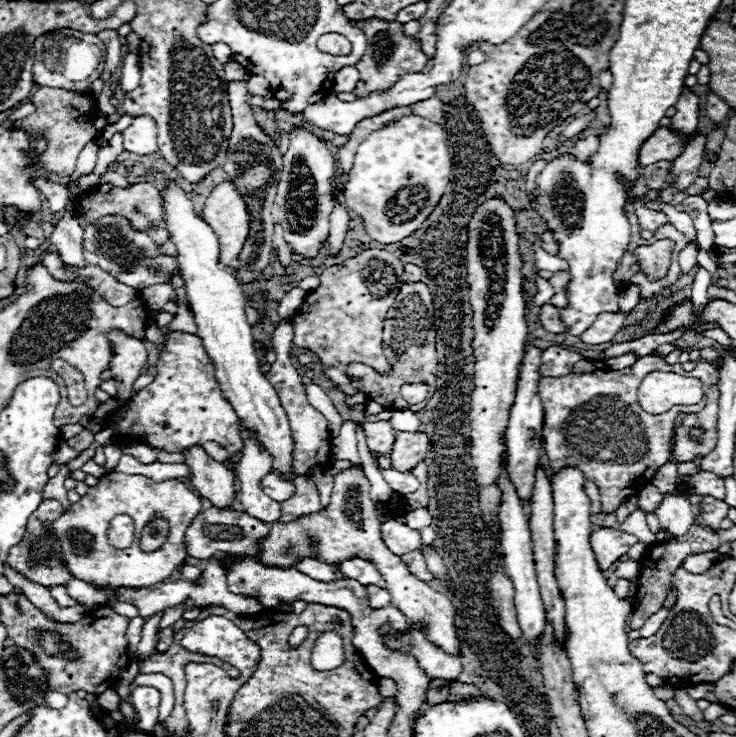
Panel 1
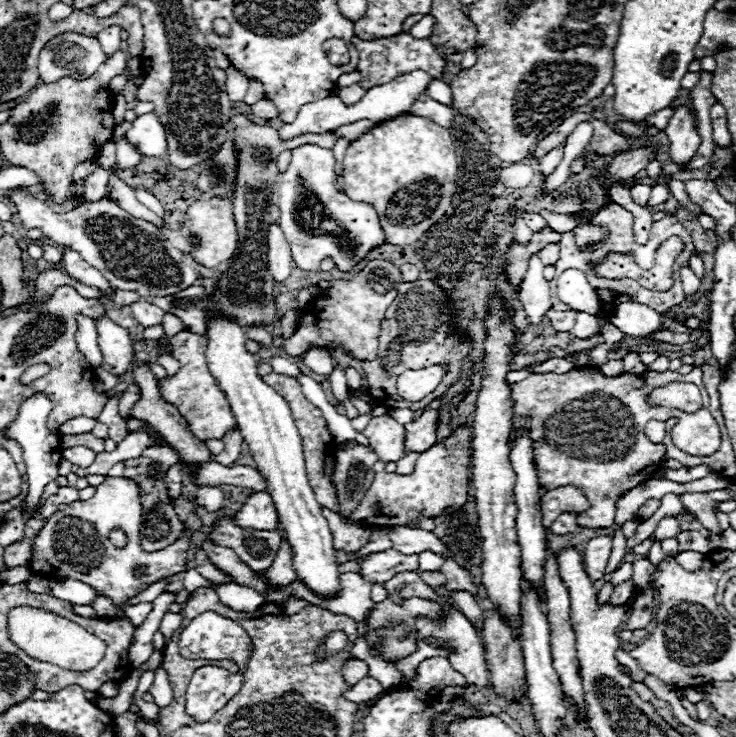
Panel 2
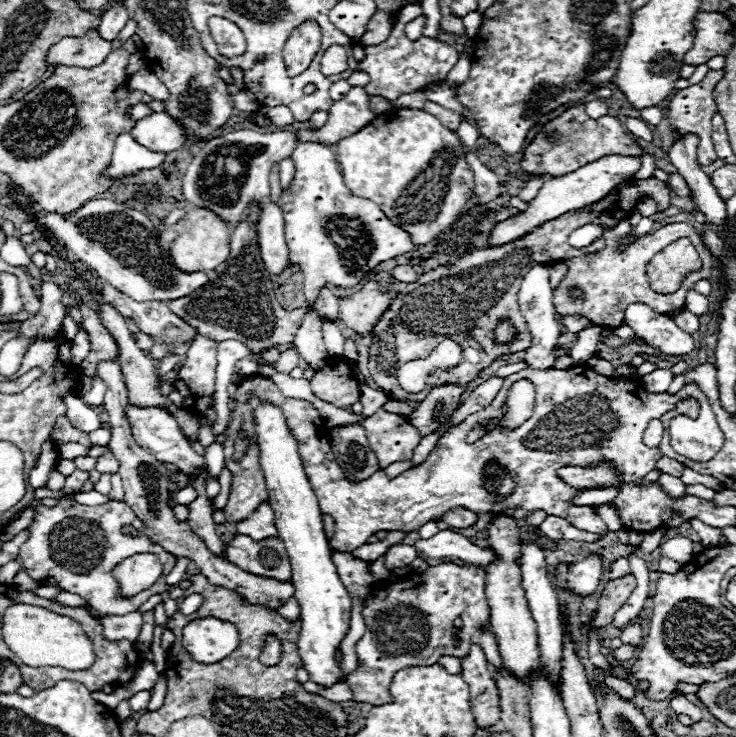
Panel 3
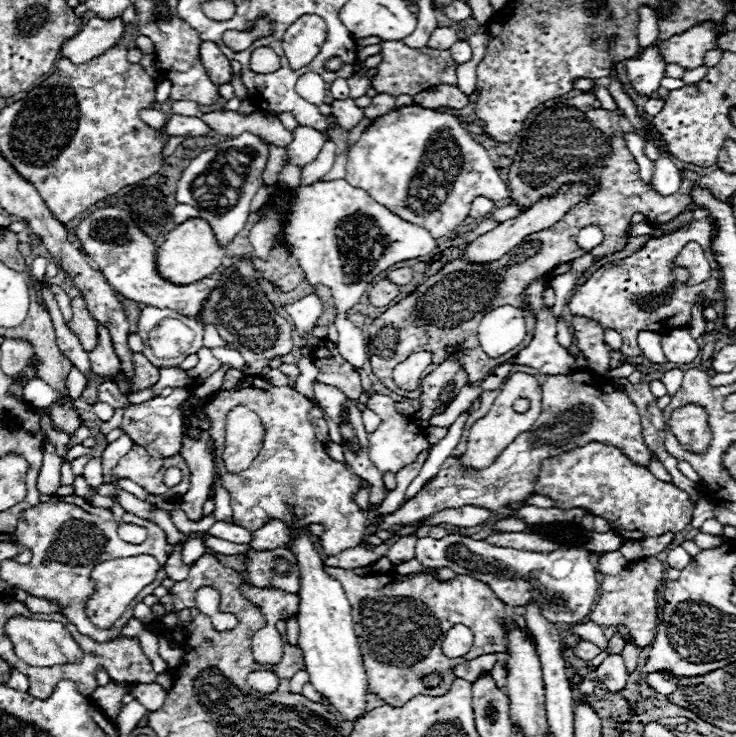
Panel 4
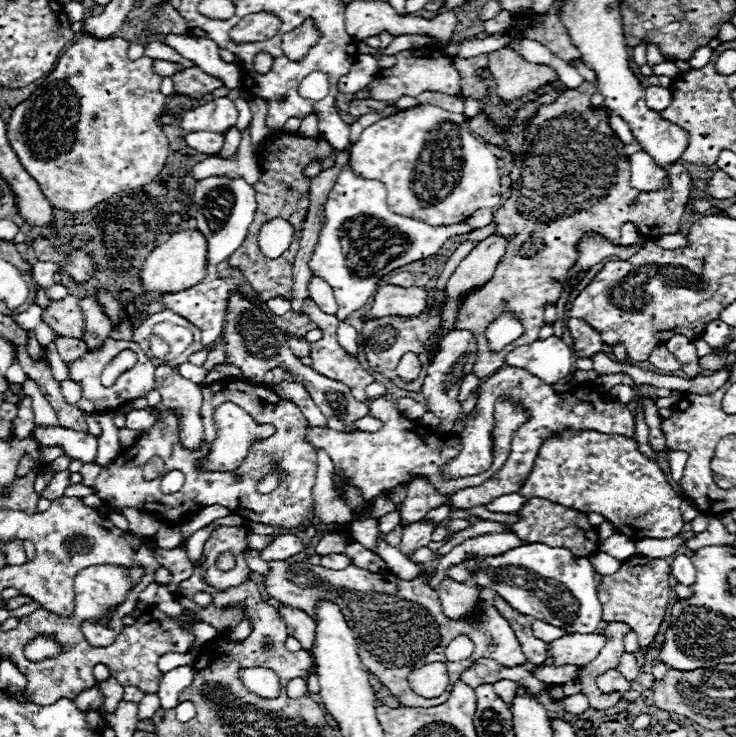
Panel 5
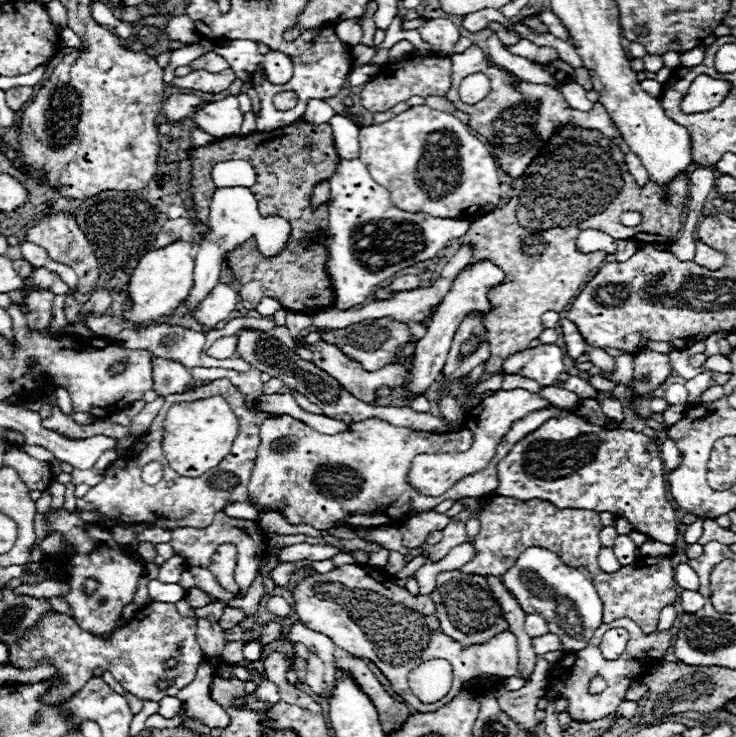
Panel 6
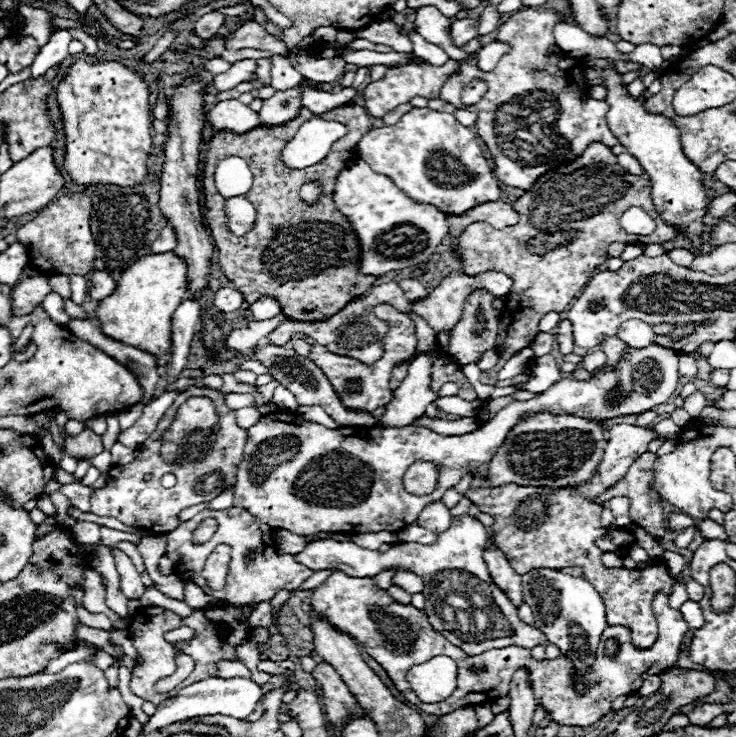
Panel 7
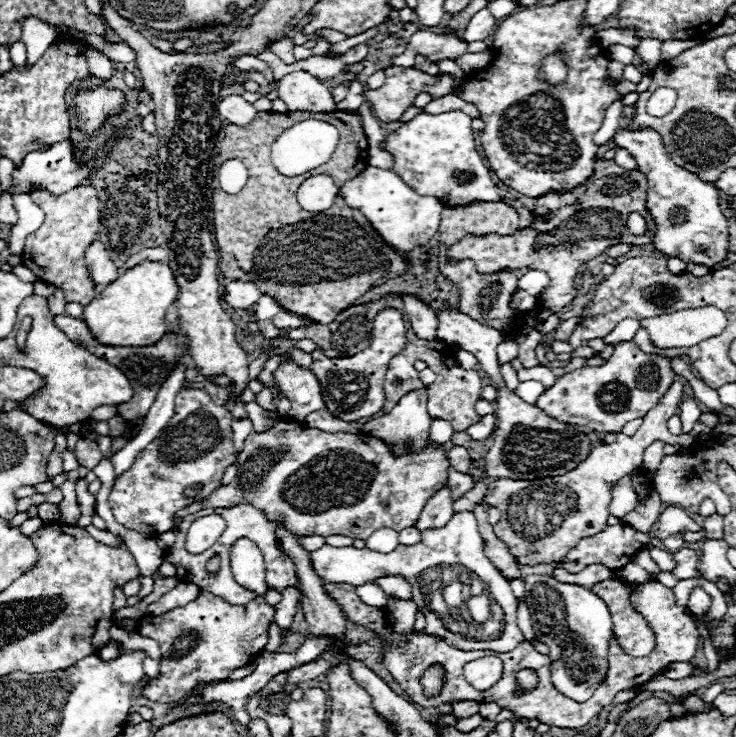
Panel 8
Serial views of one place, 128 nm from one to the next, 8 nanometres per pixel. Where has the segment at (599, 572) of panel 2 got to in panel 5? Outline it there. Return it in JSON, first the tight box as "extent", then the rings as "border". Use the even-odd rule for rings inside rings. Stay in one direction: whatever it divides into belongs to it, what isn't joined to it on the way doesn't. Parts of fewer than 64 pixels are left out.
{"extent":[410,542,602,634],"border":[[[534,542],[496,556],[468,558],[462,564],[472,568],[468,584],[492,588],[498,596],[504,596],[512,608],[524,612],[526,616],[534,616],[566,632],[578,634],[594,632],[600,622],[602,604],[598,600],[594,568],[588,558],[576,558],[568,548],[550,548]],[[424,546],[424,548],[418,548],[418,550],[410,556],[410,560],[416,562],[416,564],[428,564],[428,562],[440,560],[440,556],[438,556],[434,550],[430,550],[428,546]]]}

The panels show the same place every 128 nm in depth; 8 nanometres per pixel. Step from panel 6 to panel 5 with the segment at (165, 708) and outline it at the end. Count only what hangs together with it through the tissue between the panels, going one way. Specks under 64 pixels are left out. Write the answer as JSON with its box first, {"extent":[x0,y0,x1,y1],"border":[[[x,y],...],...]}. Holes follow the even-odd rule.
{"extent":[158,666,193,708],"border":[[[180,666],[162,676],[158,689],[160,706],[174,708],[182,689],[188,687],[193,680],[193,670],[190,666]],[[186,679],[186,680],[185,680]]]}

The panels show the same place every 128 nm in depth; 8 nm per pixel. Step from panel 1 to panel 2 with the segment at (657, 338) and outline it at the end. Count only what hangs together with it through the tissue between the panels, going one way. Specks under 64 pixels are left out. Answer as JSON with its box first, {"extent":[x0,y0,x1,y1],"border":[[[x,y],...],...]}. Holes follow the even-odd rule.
{"extent":[624,352,644,372],"border":[[[628,352],[624,356],[624,372],[644,372],[644,364],[640,362],[638,352]]]}

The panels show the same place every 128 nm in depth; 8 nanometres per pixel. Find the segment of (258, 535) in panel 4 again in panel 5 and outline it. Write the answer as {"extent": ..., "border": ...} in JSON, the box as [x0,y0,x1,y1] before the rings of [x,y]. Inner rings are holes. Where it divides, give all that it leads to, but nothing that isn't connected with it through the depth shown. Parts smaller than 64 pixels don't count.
{"extent":[260,534,302,560],"border":[[[274,534],[272,542],[260,552],[260,558],[270,560],[286,560],[302,550],[302,542],[294,534]]]}

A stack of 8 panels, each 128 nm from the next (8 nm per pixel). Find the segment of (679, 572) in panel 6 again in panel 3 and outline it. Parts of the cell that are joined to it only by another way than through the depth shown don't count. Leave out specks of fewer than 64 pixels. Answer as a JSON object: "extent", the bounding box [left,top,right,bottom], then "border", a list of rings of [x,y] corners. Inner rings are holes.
{"extent":[660,536,692,564],"border":[[[676,536],[662,542],[660,550],[662,550],[662,556],[668,556],[680,564],[686,564],[692,558],[692,540],[684,536]]]}

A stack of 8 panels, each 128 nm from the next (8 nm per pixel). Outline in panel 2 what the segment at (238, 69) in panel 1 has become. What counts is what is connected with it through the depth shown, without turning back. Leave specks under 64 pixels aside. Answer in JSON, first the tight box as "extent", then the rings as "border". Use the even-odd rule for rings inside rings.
{"extent":[226,66,250,102],"border":[[[228,66],[228,70],[226,70],[226,92],[228,92],[232,102],[242,102],[246,90],[248,90],[248,84],[250,84],[250,80],[238,68]]]}

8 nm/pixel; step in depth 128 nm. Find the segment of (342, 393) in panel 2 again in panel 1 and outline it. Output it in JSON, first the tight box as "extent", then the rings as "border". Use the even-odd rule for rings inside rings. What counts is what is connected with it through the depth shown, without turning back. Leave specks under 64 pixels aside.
{"extent":[330,422,362,466],"border":[[[344,422],[340,436],[330,440],[330,456],[332,458],[338,458],[338,460],[350,460],[351,463],[362,466],[360,456],[358,456],[358,446],[356,446],[356,434],[352,432],[356,428],[354,426],[348,426],[348,424],[354,424],[354,422]]]}

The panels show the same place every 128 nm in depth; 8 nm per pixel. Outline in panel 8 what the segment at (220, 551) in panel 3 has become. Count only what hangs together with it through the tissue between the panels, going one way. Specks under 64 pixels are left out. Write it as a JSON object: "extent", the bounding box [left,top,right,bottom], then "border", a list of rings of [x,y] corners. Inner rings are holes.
{"extent":[84,260,178,346],"border":[[[144,260],[138,266],[122,272],[108,284],[88,306],[84,306],[84,320],[96,340],[108,346],[148,346],[162,340],[166,334],[164,316],[168,306],[176,300],[178,284],[168,264]]]}

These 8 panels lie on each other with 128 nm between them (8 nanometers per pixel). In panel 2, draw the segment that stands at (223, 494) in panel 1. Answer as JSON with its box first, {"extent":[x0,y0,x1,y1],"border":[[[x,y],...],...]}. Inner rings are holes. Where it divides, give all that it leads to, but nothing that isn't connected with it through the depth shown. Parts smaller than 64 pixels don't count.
{"extent":[132,364,210,466],"border":[[[136,364],[132,374],[134,374],[134,382],[136,382],[136,384],[140,386],[140,390],[142,390],[142,398],[140,398],[140,402],[134,406],[132,416],[146,420],[154,430],[158,430],[158,432],[168,440],[168,444],[178,452],[180,460],[186,462],[188,466],[208,462],[208,460],[210,460],[210,452],[208,452],[206,444],[204,444],[202,440],[194,438],[194,436],[186,430],[186,422],[184,422],[184,418],[178,414],[178,410],[176,410],[174,406],[170,406],[170,404],[166,404],[166,402],[160,400],[158,380],[152,376],[152,372],[148,370],[148,366],[146,366],[146,364]]]}

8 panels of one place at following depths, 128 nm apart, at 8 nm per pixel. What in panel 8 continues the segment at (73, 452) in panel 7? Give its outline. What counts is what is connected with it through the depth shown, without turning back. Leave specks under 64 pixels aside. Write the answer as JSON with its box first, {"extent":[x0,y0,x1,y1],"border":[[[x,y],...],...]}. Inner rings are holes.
{"extent":[74,438,102,470],"border":[[[80,438],[78,440],[78,444],[74,448],[74,456],[76,456],[78,464],[88,468],[88,470],[92,470],[102,458],[102,454],[98,450],[98,444],[94,440],[88,440],[88,438]]]}

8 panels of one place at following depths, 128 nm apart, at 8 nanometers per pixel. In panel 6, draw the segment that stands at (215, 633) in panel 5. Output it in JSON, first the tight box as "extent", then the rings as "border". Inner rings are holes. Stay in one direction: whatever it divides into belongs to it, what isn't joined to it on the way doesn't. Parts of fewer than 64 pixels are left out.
{"extent":[219,608,243,629],"border":[[[226,608],[219,620],[219,625],[224,629],[230,629],[240,623],[243,619],[243,612],[238,608]]]}

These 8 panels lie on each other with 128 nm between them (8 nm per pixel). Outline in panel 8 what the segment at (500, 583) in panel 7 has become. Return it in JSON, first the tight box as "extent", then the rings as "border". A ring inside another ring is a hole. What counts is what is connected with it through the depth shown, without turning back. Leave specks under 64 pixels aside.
{"extent":[474,504,522,580],"border":[[[478,504],[474,508],[474,514],[476,514],[476,520],[478,520],[480,534],[484,538],[484,554],[488,556],[488,560],[492,560],[492,564],[496,564],[496,568],[500,568],[500,574],[506,580],[520,578],[522,574],[518,570],[516,558],[510,554],[510,550],[506,548],[506,544],[494,534],[494,528],[488,524],[488,512],[486,512],[486,508],[482,504]]]}

